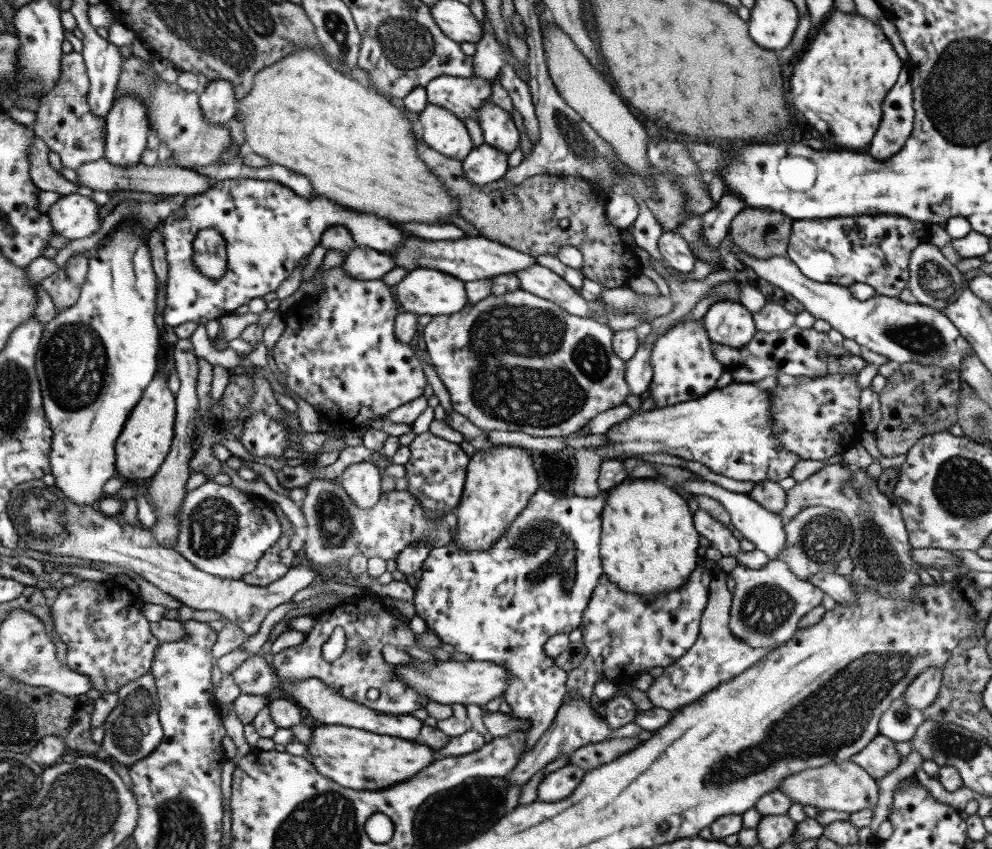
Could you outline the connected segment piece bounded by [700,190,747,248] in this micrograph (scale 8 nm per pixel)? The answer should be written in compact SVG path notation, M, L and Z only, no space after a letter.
M725 190L717 204L700 216L702 242L716 248L723 238L728 238L730 220L745 207L746 204L736 194Z

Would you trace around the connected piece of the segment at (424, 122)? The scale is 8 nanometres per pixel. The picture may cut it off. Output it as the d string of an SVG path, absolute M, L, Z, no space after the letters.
M427 103L418 113L417 127L420 140L447 158L461 161L474 147L464 122L446 108Z

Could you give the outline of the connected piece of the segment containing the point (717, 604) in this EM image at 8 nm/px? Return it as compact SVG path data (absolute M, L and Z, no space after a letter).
M717 572L710 578L708 599L701 613L695 642L677 660L668 667L663 667L660 676L652 678L646 696L653 707L668 711L685 707L713 690L718 684L726 683L734 676L740 675L776 647L751 648L751 645L745 644L729 632L727 621L732 595L725 587L726 577L726 573Z

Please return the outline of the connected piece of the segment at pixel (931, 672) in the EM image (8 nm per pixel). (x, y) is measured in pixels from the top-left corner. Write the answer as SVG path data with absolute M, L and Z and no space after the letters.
M931 666L920 672L903 691L902 699L911 708L923 710L937 696L941 684L941 668Z

